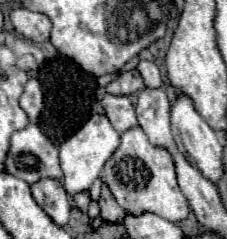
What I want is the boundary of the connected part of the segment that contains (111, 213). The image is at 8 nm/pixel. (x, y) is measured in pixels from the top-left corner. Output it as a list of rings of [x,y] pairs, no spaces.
[[[104,185],[102,187],[102,195],[98,199],[100,203],[100,217],[106,221],[106,223],[120,223],[126,215],[126,211],[116,203],[116,199],[112,197],[110,189]]]

